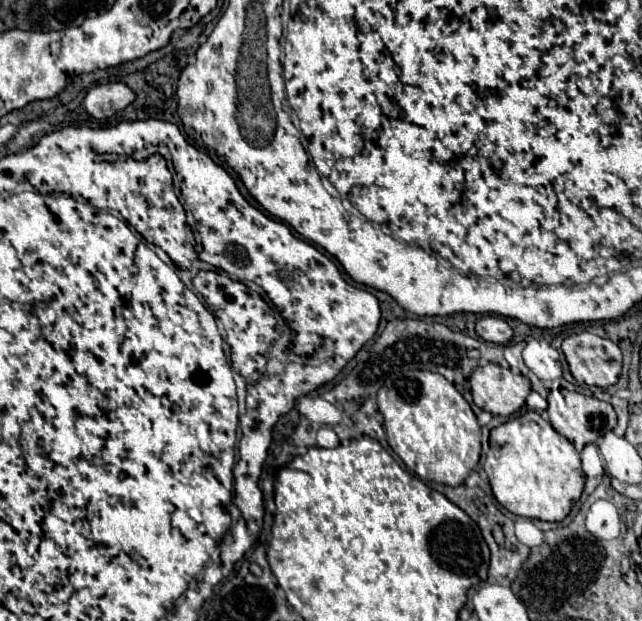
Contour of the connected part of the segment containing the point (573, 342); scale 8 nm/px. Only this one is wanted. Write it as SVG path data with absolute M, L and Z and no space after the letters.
M584 331L564 339L562 351L576 381L596 387L618 383L622 373L622 351L614 341Z

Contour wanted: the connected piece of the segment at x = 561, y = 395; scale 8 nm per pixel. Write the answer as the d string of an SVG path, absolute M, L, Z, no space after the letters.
M555 389L550 391L547 401L547 413L552 427L560 435L564 435L576 447L576 451L582 451L584 445L596 441L606 431L606 427L608 427L608 431L616 427L614 407L596 397L588 397L588 395L582 395L576 391L568 391L568 389Z

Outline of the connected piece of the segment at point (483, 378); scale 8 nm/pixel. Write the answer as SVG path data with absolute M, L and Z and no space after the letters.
M498 363L478 365L468 383L474 403L480 409L500 417L510 417L516 413L532 391L528 377L514 375L510 369L504 369Z

